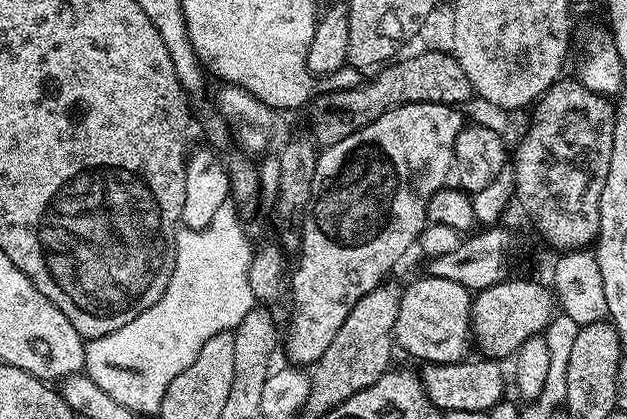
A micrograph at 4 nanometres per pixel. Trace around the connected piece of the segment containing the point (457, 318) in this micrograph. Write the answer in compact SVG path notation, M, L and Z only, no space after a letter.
M424 274L399 297L399 313L395 323L393 340L419 362L428 364L456 364L468 355L467 343L472 343L471 302L472 293L461 282L449 282L449 278L437 278Z

